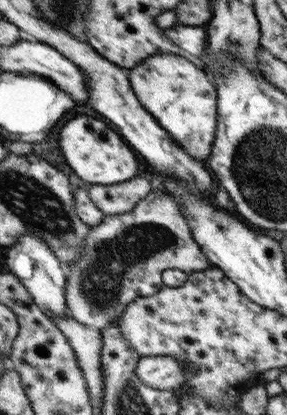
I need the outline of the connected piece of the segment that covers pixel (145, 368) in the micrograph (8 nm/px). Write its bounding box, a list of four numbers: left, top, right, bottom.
[136,357,186,392]

